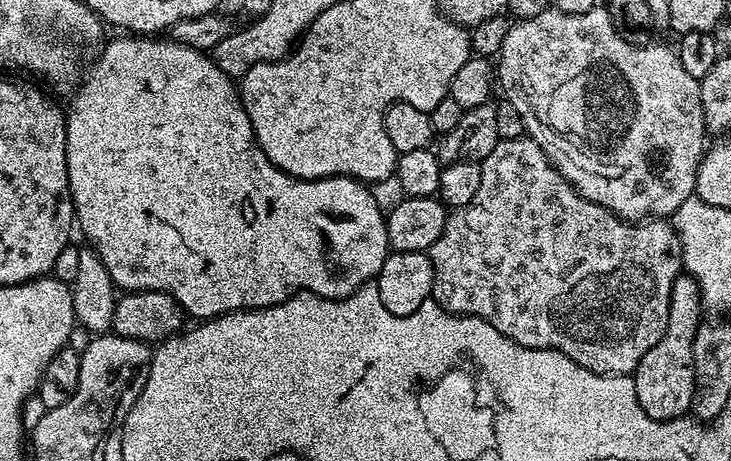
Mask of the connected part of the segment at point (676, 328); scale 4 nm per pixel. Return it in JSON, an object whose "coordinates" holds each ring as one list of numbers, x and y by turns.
{"coordinates":[[681,274,673,282,672,293,668,296,668,321,665,322,664,328,662,327,658,342,654,346,650,346,650,350,646,350,646,354,636,367,634,379,638,402,642,406,642,410,646,410,646,414,655,420,677,419,685,415,689,411,688,407,697,399,696,375,694,374,694,338,702,323,700,292,702,293,702,288,695,276]]}

